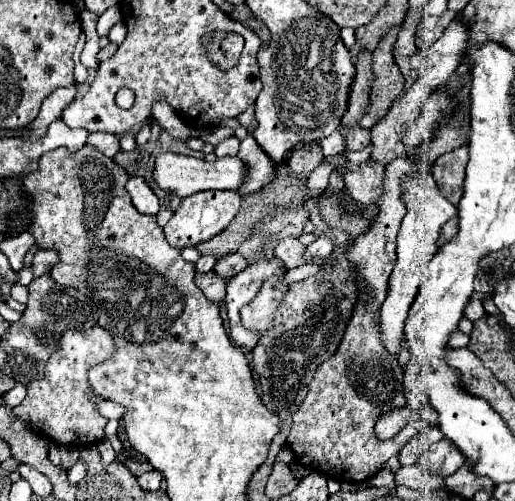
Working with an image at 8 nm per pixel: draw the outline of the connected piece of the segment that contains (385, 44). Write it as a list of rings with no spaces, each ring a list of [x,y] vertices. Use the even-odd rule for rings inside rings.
[[[402,25],[392,27],[378,43],[372,53],[372,71],[374,71],[374,87],[370,91],[370,111],[362,117],[360,125],[372,129],[390,109],[394,99],[404,89],[404,77],[398,71],[398,65],[392,57],[392,47],[400,33]]]

